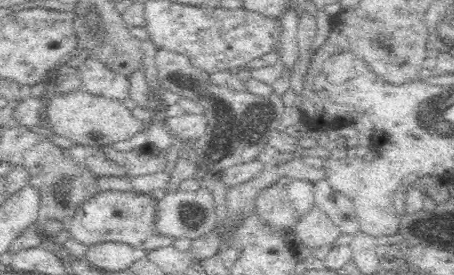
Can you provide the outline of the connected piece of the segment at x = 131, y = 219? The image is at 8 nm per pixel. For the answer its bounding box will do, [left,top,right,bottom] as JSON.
[67,191,178,251]

